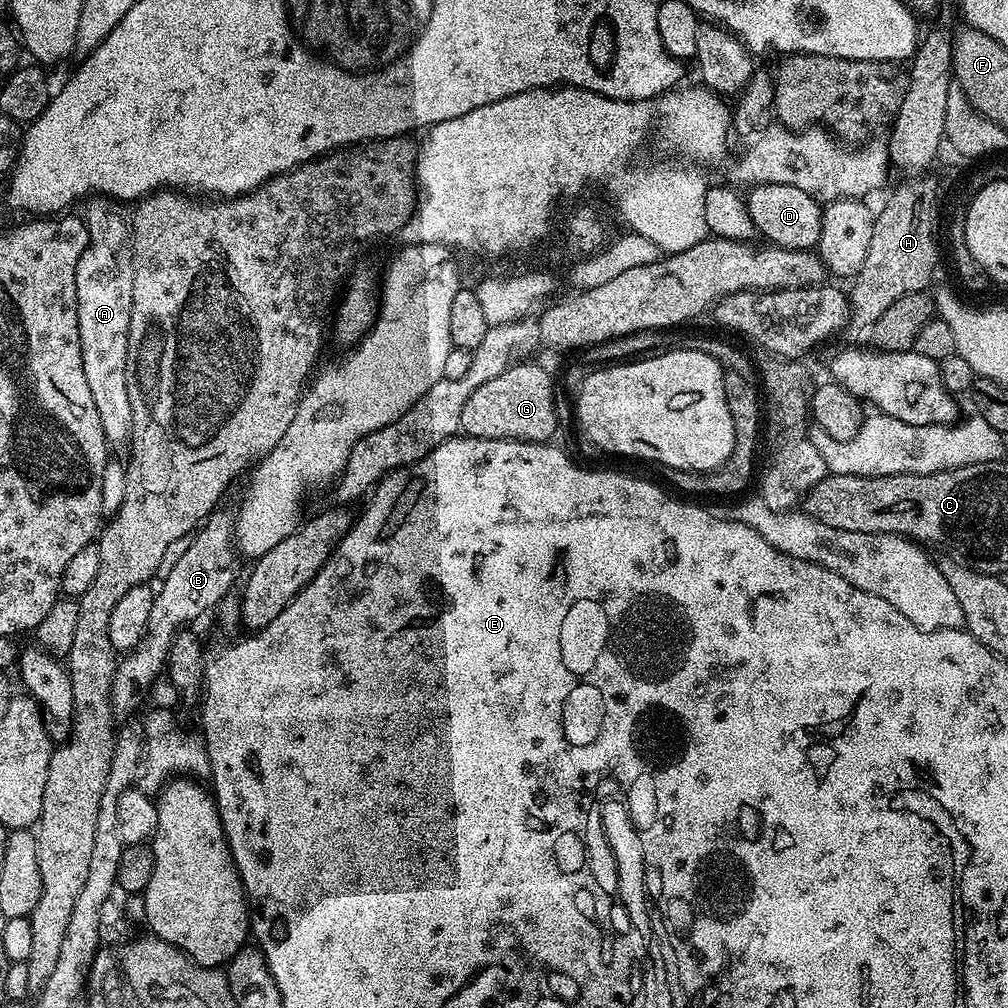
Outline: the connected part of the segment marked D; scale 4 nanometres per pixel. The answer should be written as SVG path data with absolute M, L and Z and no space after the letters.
M757 184L747 189L746 203L757 233L767 243L790 250L812 250L819 245L824 209L806 190L789 184Z

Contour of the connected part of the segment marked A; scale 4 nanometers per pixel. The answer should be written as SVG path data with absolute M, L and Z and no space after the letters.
M92 198L87 204L82 219L88 227L88 245L76 267L76 313L82 370L86 370L90 398L94 398L94 406L98 406L98 418L109 445L127 445L132 435L130 398L126 394L132 305L132 265L128 249L130 224L111 208L113 205L107 199Z

